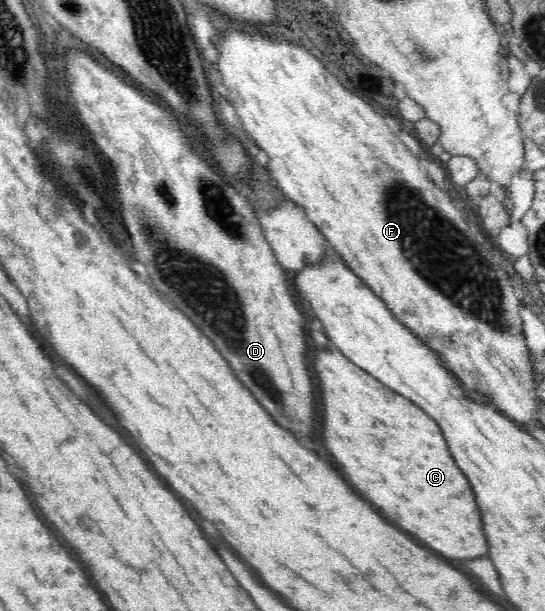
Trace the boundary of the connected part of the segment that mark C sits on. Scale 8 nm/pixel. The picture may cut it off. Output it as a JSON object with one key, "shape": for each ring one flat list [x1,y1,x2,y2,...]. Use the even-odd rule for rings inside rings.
{"shape":[[338,348,318,349,311,358,319,376,322,402,322,444,340,462,342,472,362,498,380,508,384,518,418,538,422,544,446,558,467,561,486,555,486,536,482,532,476,498,466,476,454,464,438,423,408,398,388,388,364,369,356,366]]}

